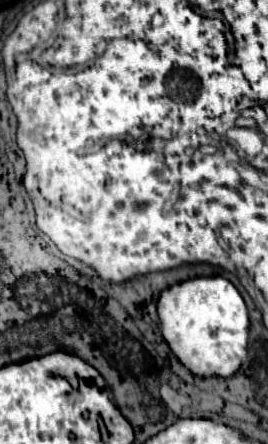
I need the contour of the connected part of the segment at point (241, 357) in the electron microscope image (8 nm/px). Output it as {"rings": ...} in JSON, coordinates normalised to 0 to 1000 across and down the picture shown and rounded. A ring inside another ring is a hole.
{"rings":[[[828,622],[791,626],[731,626],[694,631],[664,644],[642,644],[604,658],[590,676],[590,712],[604,752],[634,779],[634,788],[657,797],[657,806],[739,851],[858,851],[896,833],[925,802],[925,694],[896,658],[873,649],[873,640]]]}

